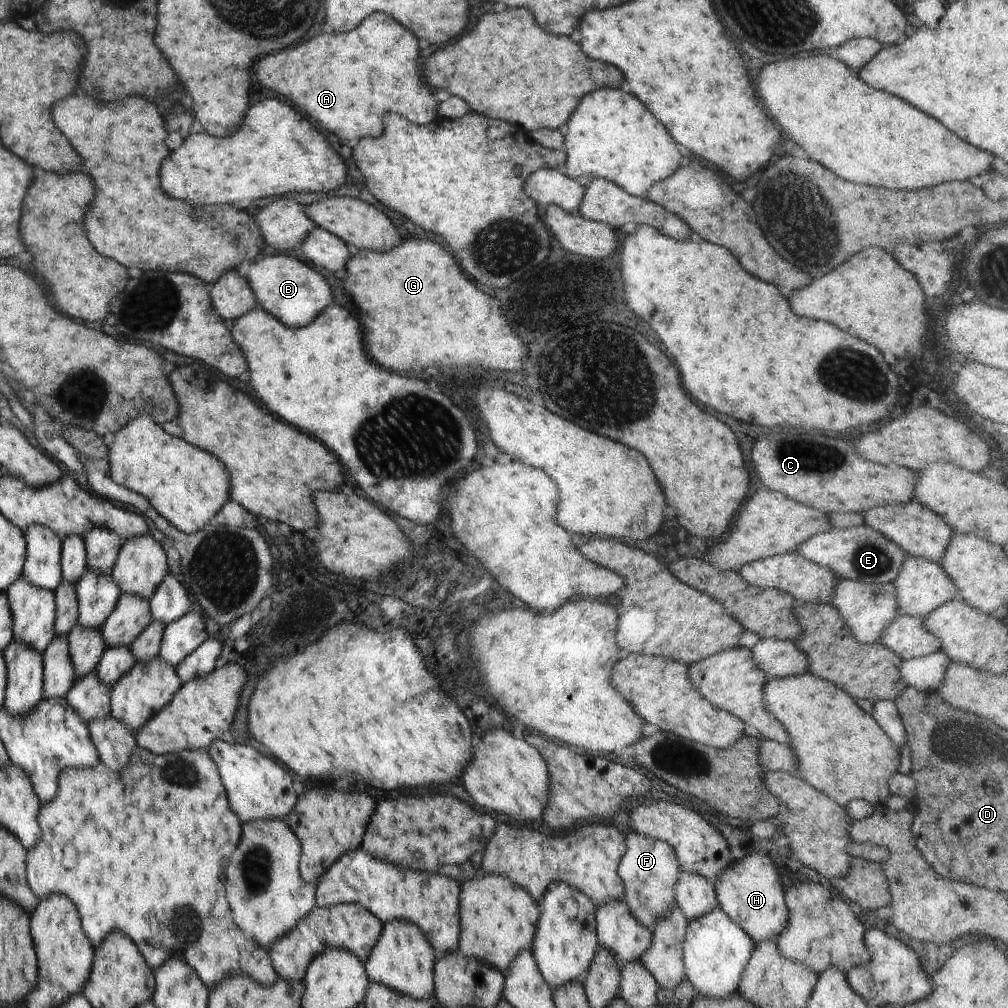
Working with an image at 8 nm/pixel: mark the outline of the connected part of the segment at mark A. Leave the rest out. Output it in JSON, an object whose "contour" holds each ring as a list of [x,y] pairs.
{"contour":[[[372,14],[368,18],[362,20],[362,24],[358,28],[354,28],[352,32],[346,32],[346,34],[318,34],[314,36],[312,40],[308,42],[302,42],[302,44],[296,44],[296,48],[284,48],[280,50],[278,54],[270,54],[262,60],[258,60],[254,64],[254,72],[260,80],[262,86],[266,86],[268,90],[274,90],[276,94],[282,94],[284,100],[288,100],[288,104],[292,104],[292,108],[300,108],[300,112],[304,112],[304,116],[308,116],[308,120],[312,120],[312,124],[316,124],[316,128],[320,128],[320,132],[328,132],[328,136],[340,136],[344,140],[356,140],[356,138],[366,138],[366,136],[380,136],[382,134],[382,114],[384,112],[396,112],[408,120],[412,120],[414,124],[428,124],[436,118],[436,100],[430,96],[430,92],[426,90],[426,86],[420,82],[418,78],[418,42],[416,38],[406,30],[402,28],[398,22],[394,22],[388,14]]]}

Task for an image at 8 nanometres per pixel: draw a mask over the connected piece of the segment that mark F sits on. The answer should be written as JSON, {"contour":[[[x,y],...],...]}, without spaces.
{"contour":[[[633,832],[625,838],[625,844],[626,853],[617,869],[618,877],[625,887],[624,900],[632,917],[652,932],[661,919],[668,917],[675,904],[676,882],[682,871],[674,850],[666,842],[651,840]]]}

